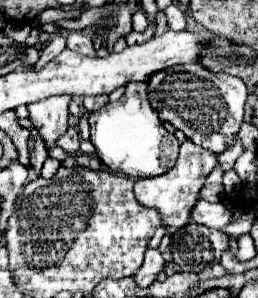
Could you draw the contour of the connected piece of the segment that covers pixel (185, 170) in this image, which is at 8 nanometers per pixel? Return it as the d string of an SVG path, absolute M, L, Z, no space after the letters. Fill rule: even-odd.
M186 140L180 146L180 156L176 160L176 166L162 176L138 178L134 184L134 194L136 194L138 202L142 202L144 206L152 206L152 208L160 210L162 218L164 218L164 226L168 226L170 234L174 234L182 224L188 222L190 210L194 208L194 202L198 200L198 192L204 186L206 176L214 170L214 166L216 166L216 154L212 150L206 150L206 148L196 146L194 142Z

